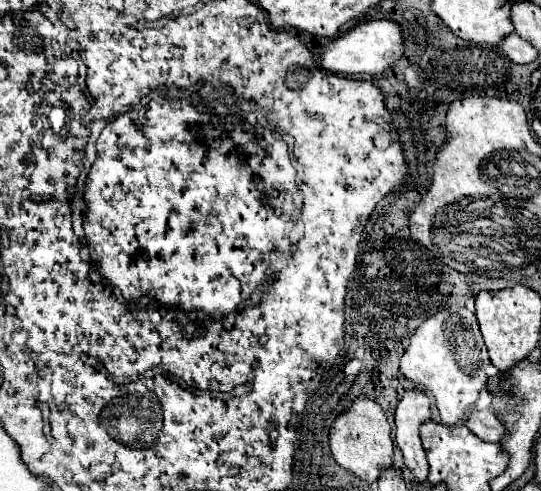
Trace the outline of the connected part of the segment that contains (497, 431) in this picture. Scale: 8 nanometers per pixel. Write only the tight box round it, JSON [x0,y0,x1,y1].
[466,410,506,442]

